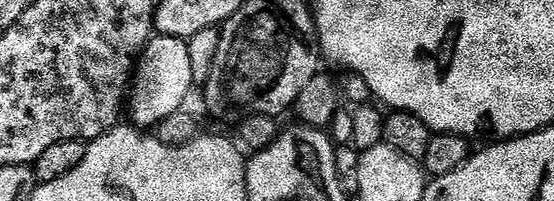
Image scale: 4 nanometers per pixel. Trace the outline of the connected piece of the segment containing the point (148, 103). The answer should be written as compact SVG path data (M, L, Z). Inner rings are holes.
M152 36L147 49L139 58L129 92L130 123L140 130L155 130L169 114L184 107L183 99L190 94L195 84L193 62L189 62L187 41L172 36Z

